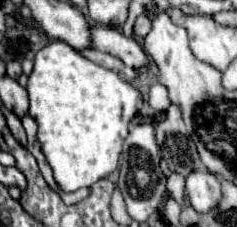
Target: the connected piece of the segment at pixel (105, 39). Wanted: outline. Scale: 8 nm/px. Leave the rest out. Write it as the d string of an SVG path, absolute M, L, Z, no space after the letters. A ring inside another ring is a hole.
M91 27L91 41L95 49L119 57L125 65L137 69L139 73L149 71L149 55L137 45L135 39L125 37L115 27Z

